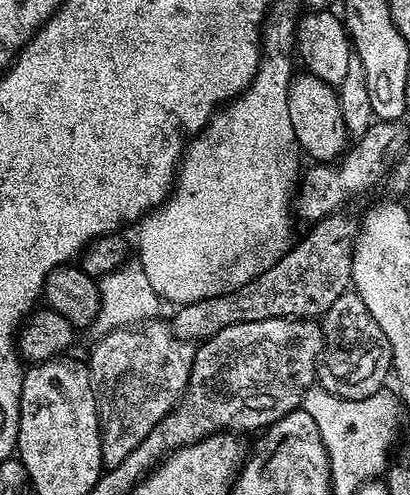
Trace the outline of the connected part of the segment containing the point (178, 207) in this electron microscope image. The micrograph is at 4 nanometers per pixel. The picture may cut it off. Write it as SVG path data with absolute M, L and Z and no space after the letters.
M275 64L273 66L273 70L266 69L263 72L263 76L255 76L253 79L251 79L250 88L246 88L242 96L230 101L230 103L228 103L226 106L220 107L218 111L216 111L215 115L211 117L211 123L208 124L207 127L204 128L198 136L194 137L194 139L192 139L190 143L188 143L187 147L183 149L183 159L180 160L177 165L177 171L173 181L173 187L170 196L168 196L167 199L164 200L158 208L148 212L142 220L138 221L137 229L139 228L139 255L137 255L137 261L139 265L144 268L145 275L149 278L150 285L153 286L153 290L155 290L157 295L159 295L161 301L168 302L168 300L172 300L172 305L182 306L185 304L192 304L193 302L197 302L201 298L209 298L210 296L221 294L222 292L230 292L232 288L237 288L241 284L248 284L250 280L253 280L255 279L255 277L260 276L263 273L264 268L267 268L269 265L275 263L275 261L278 260L279 257L287 251L289 245L292 243L293 235L291 236L291 216L293 220L293 212L292 209L290 212L287 207L289 207L290 204L292 207L293 197L296 195L297 185L301 179L301 167L299 168L299 160L301 161L301 156L297 151L295 135L293 134L293 122L289 118L289 110L284 110L281 106L281 101L287 97L286 84L287 78L285 76L283 65Z

